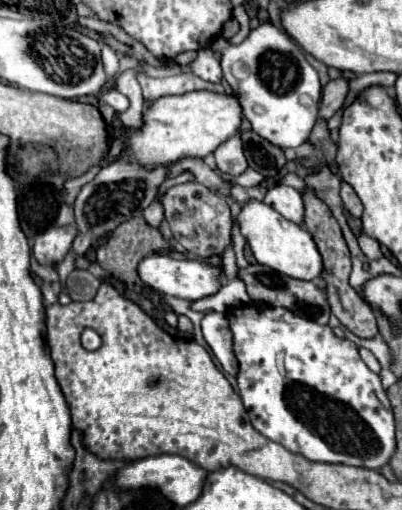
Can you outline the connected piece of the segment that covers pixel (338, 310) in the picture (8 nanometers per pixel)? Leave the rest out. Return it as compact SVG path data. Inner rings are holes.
M305 187L301 195L303 195L303 203L305 203L305 231L311 233L313 241L315 241L321 257L323 257L321 279L327 285L327 297L329 297L331 313L341 321L341 325L345 325L355 335L375 337L377 335L377 323L375 323L375 315L371 311L371 305L367 305L367 301L349 285L351 259L349 259L349 249L347 249L347 243L343 239L343 233L341 233L337 219L333 217L331 209L327 205L323 205L323 201L315 195L313 189ZM323 215L325 215L325 227L323 227Z

